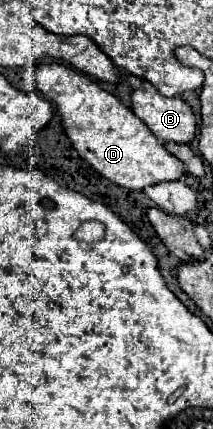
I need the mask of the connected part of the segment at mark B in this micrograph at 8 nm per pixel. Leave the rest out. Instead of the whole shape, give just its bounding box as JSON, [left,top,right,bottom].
[132,81,196,143]

